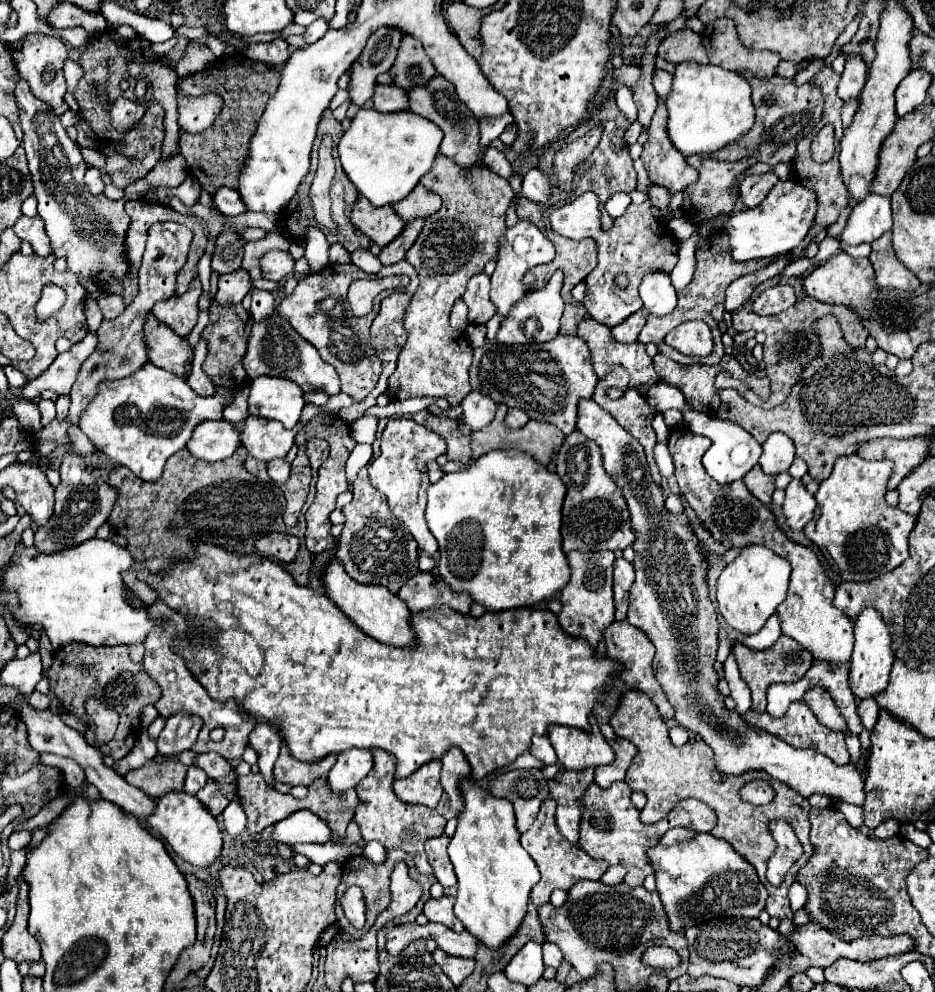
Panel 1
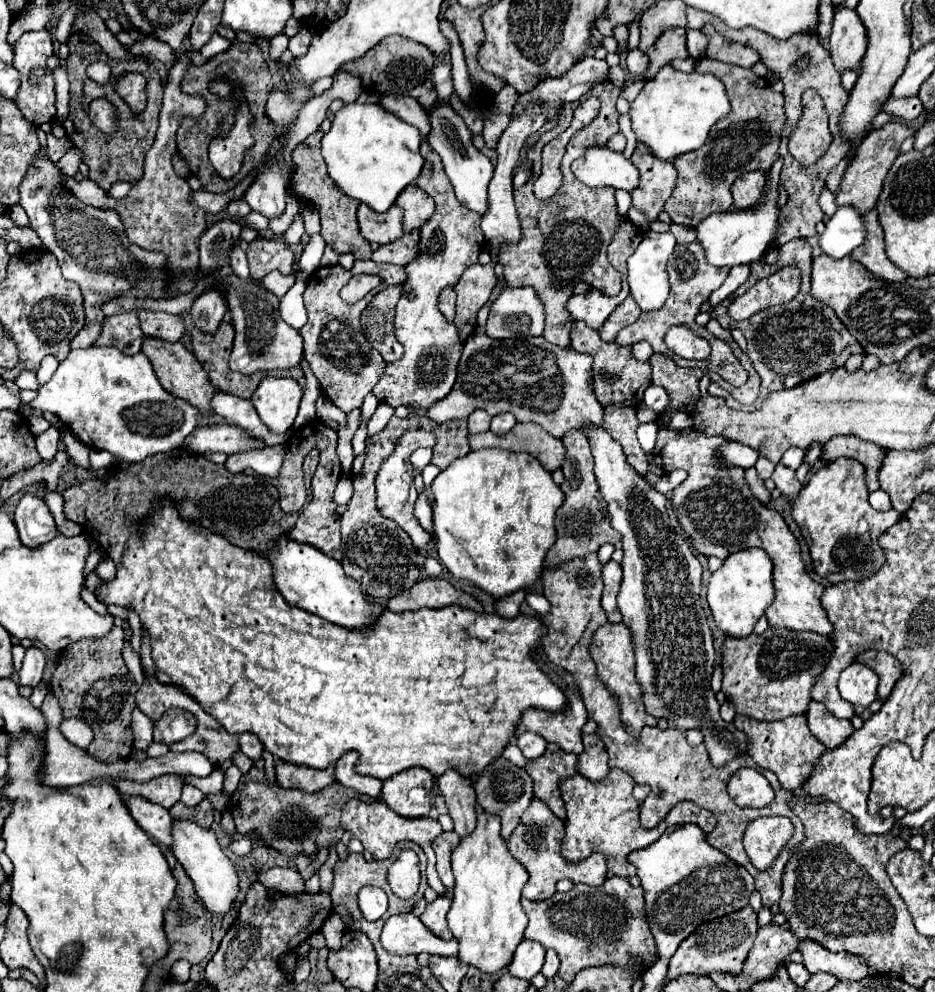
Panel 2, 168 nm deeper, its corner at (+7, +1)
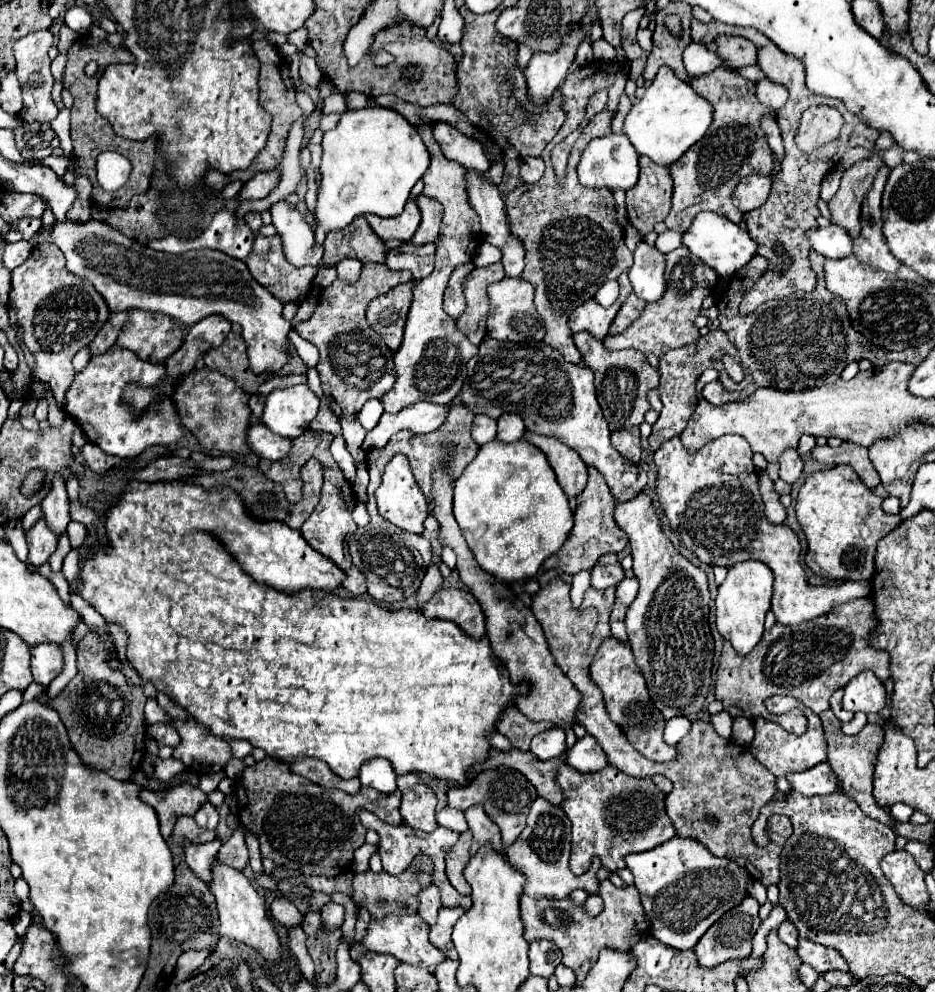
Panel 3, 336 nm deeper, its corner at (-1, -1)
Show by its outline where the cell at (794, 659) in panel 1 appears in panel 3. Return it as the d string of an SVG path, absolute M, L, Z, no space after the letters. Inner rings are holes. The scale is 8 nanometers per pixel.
M857 598L853 602L845 602L843 606L835 606L833 612L823 614L821 618L797 624L797 626L783 626L775 624L771 630L763 632L763 638L755 646L753 652L747 656L739 656L729 642L723 644L719 668L717 668L717 680L715 680L715 698L723 702L723 708L733 716L745 716L745 718L765 718L771 720L773 716L767 712L763 700L773 694L789 694L801 700L807 708L821 714L829 710L829 698L837 688L843 688L857 672L871 670L877 674L877 678L887 680L889 678L889 654L883 650L877 650L871 646L869 636L873 632L873 626L877 624L877 618L873 618L873 602L867 598Z

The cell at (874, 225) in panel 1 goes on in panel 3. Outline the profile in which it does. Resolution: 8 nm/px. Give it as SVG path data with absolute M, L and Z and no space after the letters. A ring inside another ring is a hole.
M837 224L807 230L807 240L811 244L811 250L825 258L845 258L853 254L853 238Z

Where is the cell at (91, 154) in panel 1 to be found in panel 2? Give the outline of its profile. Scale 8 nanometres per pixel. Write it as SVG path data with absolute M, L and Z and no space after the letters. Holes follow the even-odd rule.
M47 134L47 146L45 147L44 154L53 162L58 162L59 159L73 147L72 142L67 138L55 138L51 134Z

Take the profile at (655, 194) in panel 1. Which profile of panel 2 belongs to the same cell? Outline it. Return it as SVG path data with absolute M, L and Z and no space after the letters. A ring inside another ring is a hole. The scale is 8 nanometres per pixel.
M607 146L589 148L589 152L571 164L573 174L587 186L613 186L633 192L639 184L639 172L623 154L611 152Z

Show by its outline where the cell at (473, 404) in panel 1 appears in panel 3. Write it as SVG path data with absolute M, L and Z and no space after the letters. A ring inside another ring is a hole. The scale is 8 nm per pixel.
M485 414L475 416L473 428L471 428L471 436L479 446L495 440L495 434L497 434L497 422L493 418L489 418Z

